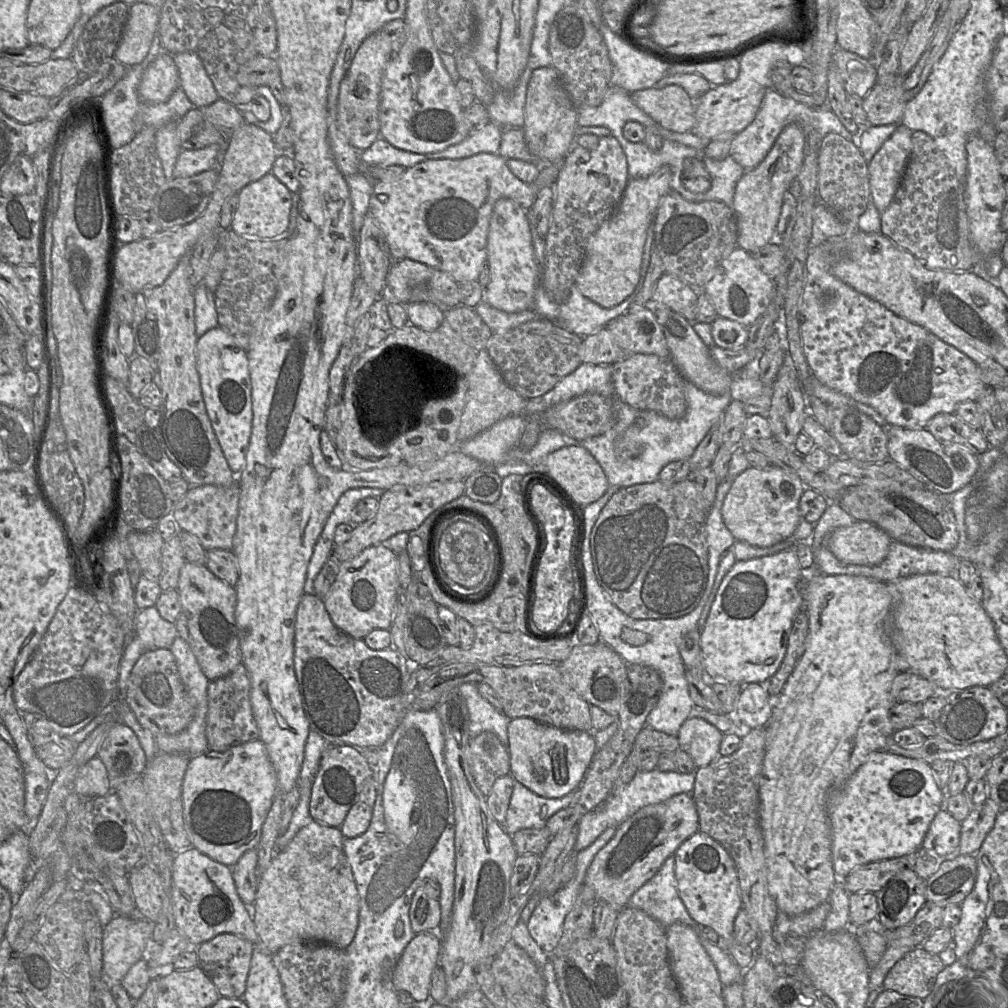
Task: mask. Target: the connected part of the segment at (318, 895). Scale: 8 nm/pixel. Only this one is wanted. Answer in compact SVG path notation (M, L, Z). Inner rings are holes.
M311 821L281 852L276 852L269 867L259 877L254 900L253 922L260 945L276 953L290 944L316 942L346 949L354 939L359 922L359 895L352 868L344 851L341 829Z

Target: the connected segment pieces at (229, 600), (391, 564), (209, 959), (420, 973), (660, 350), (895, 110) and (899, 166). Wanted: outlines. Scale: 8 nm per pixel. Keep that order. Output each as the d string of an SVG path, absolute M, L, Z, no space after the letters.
M191 562L180 571L177 591L181 612L176 621L178 636L191 647L199 666L209 681L231 673L242 663L240 640L235 623L237 595L235 587L216 577L206 565Z
M377 544L364 549L356 557L339 564L329 593L323 598L334 625L355 639L364 639L376 629L390 629L397 601L397 554Z
M222 933L196 947L198 966L216 987L219 995L226 998L242 998L254 945L248 940Z
M437 931L415 935L393 970L394 989L407 992L416 1002L426 1001L430 997L432 973L439 965L441 945Z
M629 307L622 315L611 320L599 332L584 337L579 349L582 363L595 365L612 365L634 354L654 354L661 357L669 357L669 348L663 330L652 310L647 307Z
M899 74L887 84L876 84L863 98L863 109L870 125L901 123L906 102Z
M900 124L870 162L870 199L882 213L892 202L912 151L913 131Z

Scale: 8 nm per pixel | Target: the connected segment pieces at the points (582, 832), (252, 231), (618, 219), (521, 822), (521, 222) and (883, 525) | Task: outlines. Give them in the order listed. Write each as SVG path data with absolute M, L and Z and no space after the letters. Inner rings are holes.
M638 771L632 780L624 786L612 790L608 798L597 808L584 814L578 821L578 834L574 846L575 852L588 848L594 841L610 827L618 827L639 809L664 802L680 793L692 793L694 789L696 772L684 774L676 772Z
M270 172L238 192L238 206L230 228L239 236L273 240L287 231L292 208L292 193Z
M664 165L646 178L630 178L614 214L589 237L575 286L601 307L617 306L635 290L640 278L647 231L661 198L670 191L671 177L670 167Z
M514 780L510 804L502 828L511 837L524 828L543 828L555 813L571 804L574 795L575 792L571 792L561 798L544 798Z
M507 198L499 199L493 207L487 240L487 264L490 280L483 301L507 313L533 309L540 268L534 255L531 226L526 211Z
M891 483L884 488L872 488L862 484L846 488L838 504L856 521L876 524L892 541L902 544L950 552L959 540L949 495L941 495L927 487L915 488L902 483Z

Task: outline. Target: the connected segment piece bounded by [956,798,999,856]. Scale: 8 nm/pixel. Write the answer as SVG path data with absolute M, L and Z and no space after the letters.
M988 798L983 804L973 806L968 817L961 822L960 855L976 855L987 835L993 829L998 810Z

